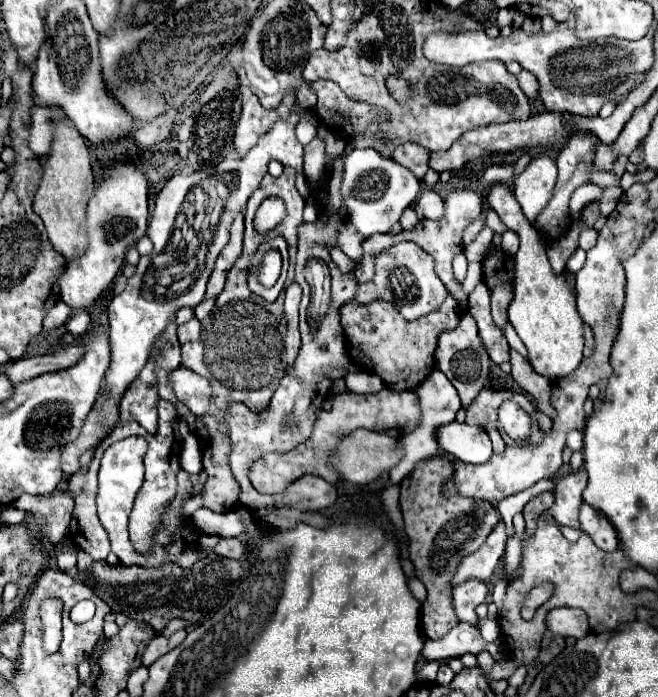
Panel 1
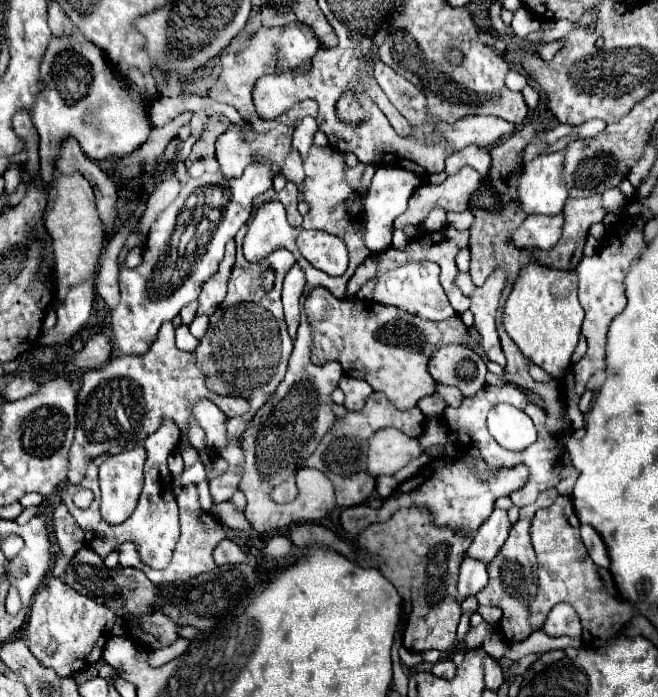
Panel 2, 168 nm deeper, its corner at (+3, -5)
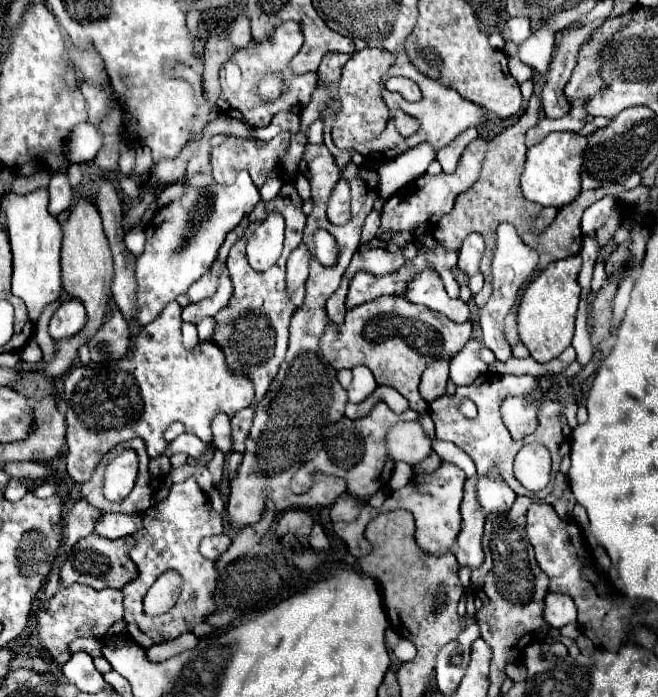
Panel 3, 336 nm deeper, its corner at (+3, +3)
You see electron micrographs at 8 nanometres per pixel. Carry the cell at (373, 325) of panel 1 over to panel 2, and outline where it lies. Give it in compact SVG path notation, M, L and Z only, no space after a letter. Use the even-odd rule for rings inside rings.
M315 286L305 296L303 308L313 336L311 360L315 364L339 360L347 376L369 382L375 392L383 392L387 400L401 410L415 406L421 398L435 392L435 380L427 370L431 354L443 344L463 344L467 334L459 316L443 322L431 322L405 314L401 308L359 300L357 296L339 300L323 286Z

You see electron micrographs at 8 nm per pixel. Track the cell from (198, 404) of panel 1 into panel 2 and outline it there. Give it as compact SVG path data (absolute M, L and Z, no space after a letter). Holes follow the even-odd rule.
M201 398L193 406L195 422L207 434L207 446L211 450L221 450L225 446L225 414L209 398Z

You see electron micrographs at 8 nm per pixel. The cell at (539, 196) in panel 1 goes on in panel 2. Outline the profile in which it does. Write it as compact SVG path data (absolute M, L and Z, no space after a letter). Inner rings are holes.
M553 152L533 158L523 166L519 178L519 206L525 214L559 214L567 200L567 190L561 178L561 162L565 152Z

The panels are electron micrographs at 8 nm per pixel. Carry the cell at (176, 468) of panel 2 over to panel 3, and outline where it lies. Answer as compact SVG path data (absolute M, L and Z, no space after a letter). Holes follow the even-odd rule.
M171 302L165 310L133 338L129 354L117 362L101 364L95 368L79 366L65 376L65 402L67 402L67 474L75 482L87 482L105 454L121 442L141 438L149 452L149 458L157 458L167 449L163 432L173 420L181 420L189 434L199 436L203 442L211 442L211 422L215 414L225 412L229 418L253 402L253 382L245 376L227 370L227 360L215 342L201 342L191 352L181 344L181 306Z

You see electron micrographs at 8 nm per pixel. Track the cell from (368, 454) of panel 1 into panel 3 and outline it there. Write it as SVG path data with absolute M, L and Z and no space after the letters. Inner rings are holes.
M419 420L399 422L387 434L387 450L395 462L415 466L431 454L431 438L425 434Z

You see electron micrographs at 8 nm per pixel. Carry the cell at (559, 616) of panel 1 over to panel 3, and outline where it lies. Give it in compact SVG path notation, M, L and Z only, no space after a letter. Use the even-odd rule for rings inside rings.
M547 592L543 618L551 628L563 628L569 622L577 622L577 608L575 602L565 594Z

